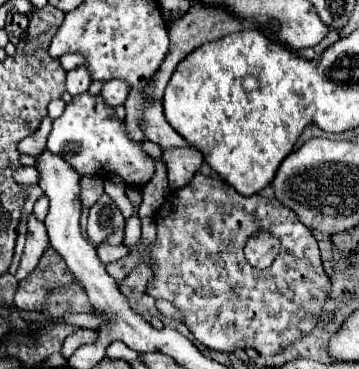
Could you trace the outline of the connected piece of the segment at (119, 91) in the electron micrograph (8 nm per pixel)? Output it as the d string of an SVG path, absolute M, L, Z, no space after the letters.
M110 80L102 88L102 98L106 100L108 106L114 108L118 104L124 104L128 92L130 92L130 86L124 80Z

